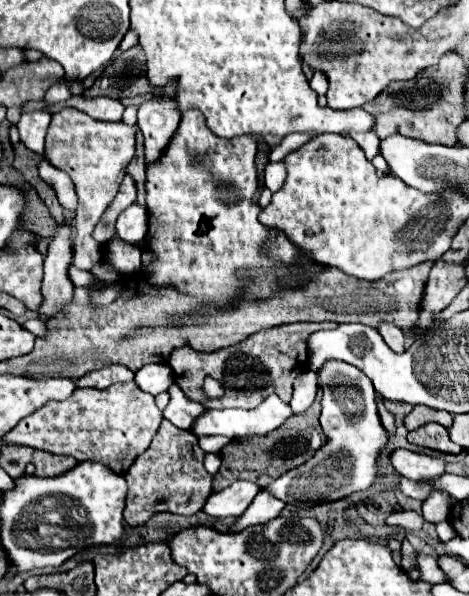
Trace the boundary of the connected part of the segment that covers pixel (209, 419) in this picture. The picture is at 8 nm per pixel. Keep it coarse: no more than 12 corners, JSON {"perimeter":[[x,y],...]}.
{"perimeter":[[271,394],[253,410],[205,410],[195,436],[269,434],[291,416]]}

